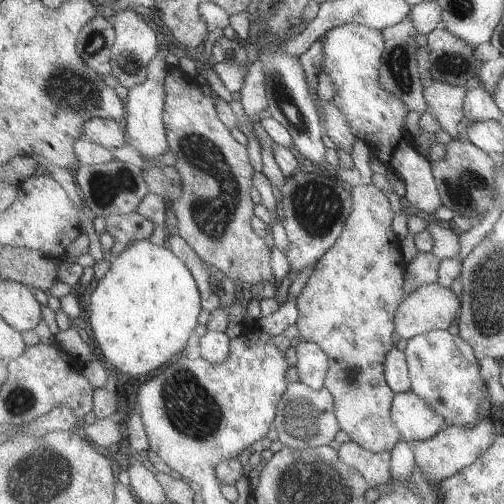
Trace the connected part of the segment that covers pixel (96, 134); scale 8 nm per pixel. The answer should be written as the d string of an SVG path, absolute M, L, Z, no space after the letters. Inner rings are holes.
M91 118L85 122L85 140L97 142L105 148L121 148L123 144L129 144L125 136L125 124L115 120L103 120L103 118Z

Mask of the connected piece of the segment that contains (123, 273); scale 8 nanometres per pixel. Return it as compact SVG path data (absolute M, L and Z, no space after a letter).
M141 240L121 252L119 258L99 270L97 288L87 296L87 324L89 332L95 338L95 346L101 348L109 364L115 366L117 376L137 376L141 380L151 378L165 366L169 360L187 348L187 342L195 328L199 326L201 314L201 292L195 282L191 268L167 248L167 244L157 246L151 240Z

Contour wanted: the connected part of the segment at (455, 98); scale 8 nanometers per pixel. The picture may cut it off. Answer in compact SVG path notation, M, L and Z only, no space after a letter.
M431 82L425 90L429 110L439 120L441 130L445 130L453 140L463 138L461 122L465 118L465 100L469 86L453 86L445 82Z

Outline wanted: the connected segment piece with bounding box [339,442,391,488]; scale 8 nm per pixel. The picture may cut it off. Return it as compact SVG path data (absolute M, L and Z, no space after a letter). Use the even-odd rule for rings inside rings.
M347 442L341 444L339 456L351 468L359 470L369 480L371 488L387 484L391 480L391 452L375 454L371 450L365 450L361 444Z

